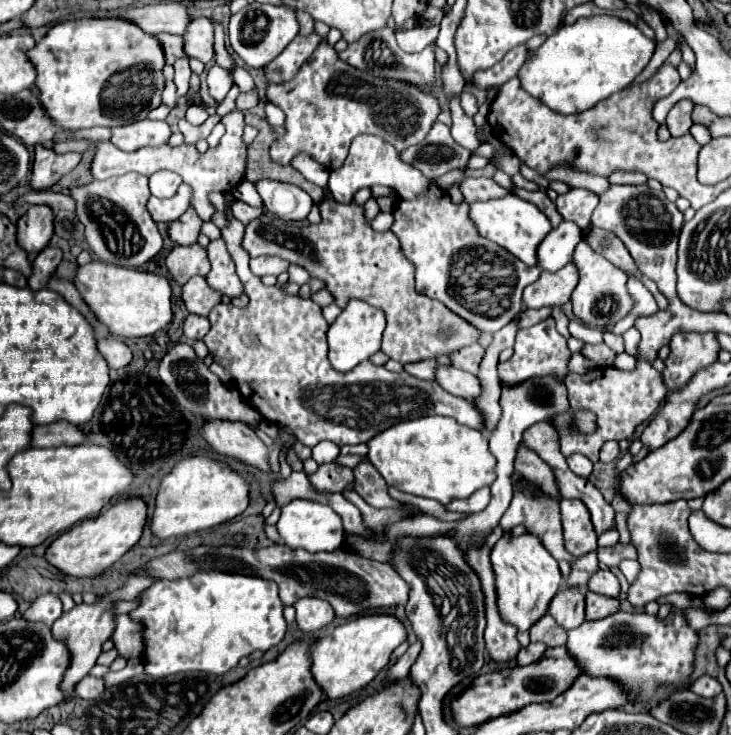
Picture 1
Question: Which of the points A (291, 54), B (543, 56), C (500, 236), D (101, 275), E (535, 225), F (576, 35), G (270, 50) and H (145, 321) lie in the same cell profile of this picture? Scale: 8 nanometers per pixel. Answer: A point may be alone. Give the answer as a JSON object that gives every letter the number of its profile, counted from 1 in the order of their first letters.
{"A":1,"B":2,"C":3,"D":4,"E":3,"F":2,"G":5,"H":4}

